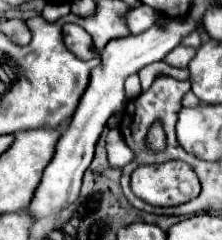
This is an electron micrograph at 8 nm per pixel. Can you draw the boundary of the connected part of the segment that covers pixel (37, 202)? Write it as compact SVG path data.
M192 19L168 21L164 27L154 25L142 35L128 35L122 39L112 39L106 45L106 49L102 53L102 63L92 71L90 83L80 99L80 105L78 105L74 117L70 119L68 127L62 131L62 135L56 143L54 157L46 165L40 185L36 187L34 197L32 197L30 205L26 207L26 213L34 221L38 221L42 217L56 215L58 211L62 211L62 207L70 207L70 203L74 203L74 199L78 199L82 175L94 157L94 145L96 145L100 133L104 131L106 121L112 117L114 111L122 111L126 105L124 87L122 87L124 81L130 75L134 75L138 69L142 69L144 65L160 61L168 51L172 51L180 43L180 39L184 35L188 35L194 29L196 29L196 21L192 21Z

